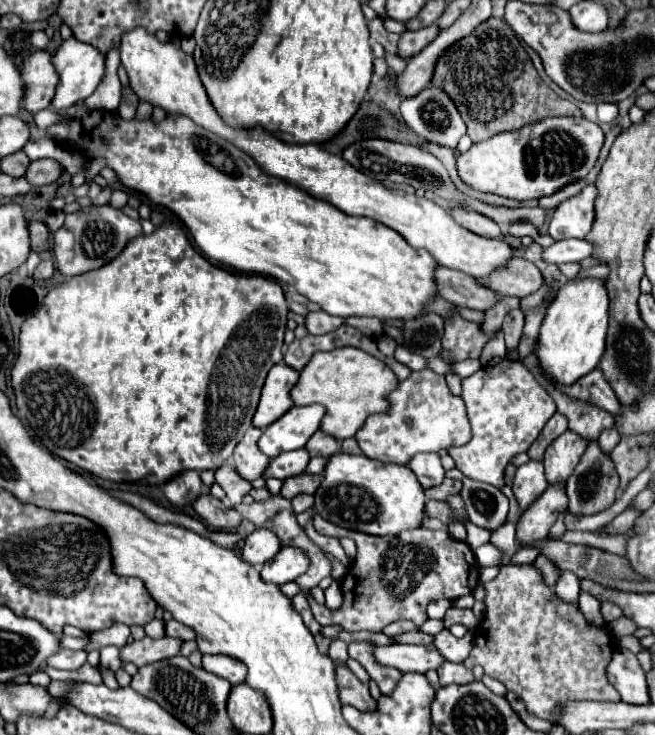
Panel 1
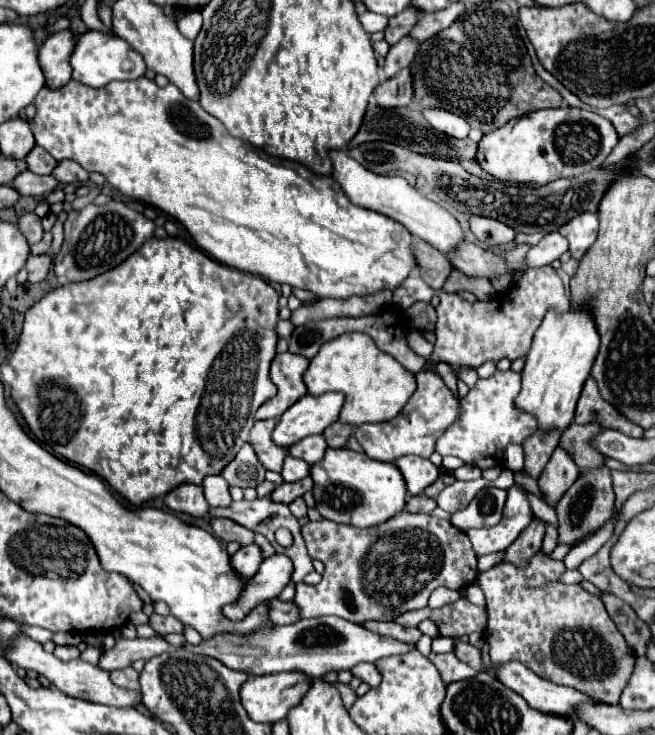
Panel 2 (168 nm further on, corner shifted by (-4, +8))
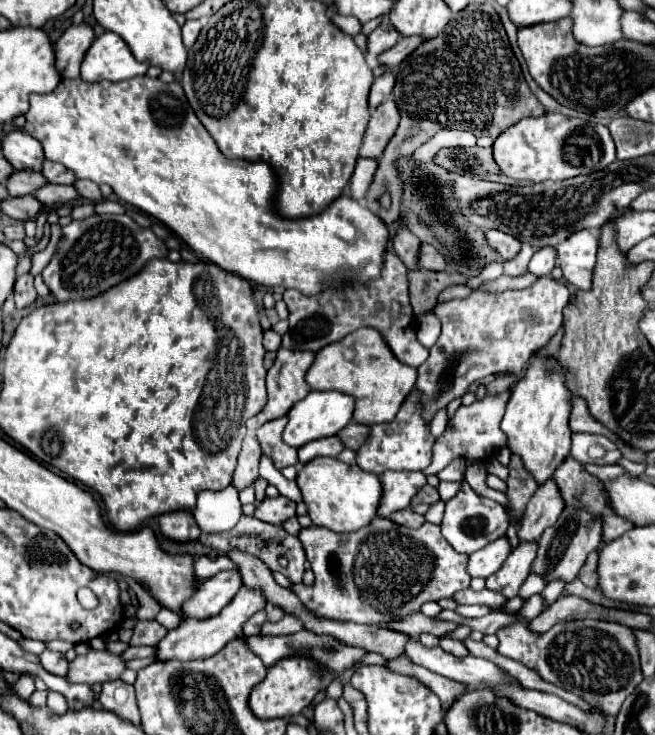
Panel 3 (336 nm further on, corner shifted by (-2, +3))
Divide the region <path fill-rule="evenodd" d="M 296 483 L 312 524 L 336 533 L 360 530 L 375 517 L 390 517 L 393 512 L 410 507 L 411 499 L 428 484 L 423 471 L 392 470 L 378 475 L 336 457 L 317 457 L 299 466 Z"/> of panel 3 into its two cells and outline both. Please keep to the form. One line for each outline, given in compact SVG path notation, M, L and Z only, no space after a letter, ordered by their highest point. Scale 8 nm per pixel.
M317 457L299 466L296 483L301 489L307 514L314 526L328 528L332 532L354 532L369 526L378 517L382 500L381 477L365 472L358 465L350 465L336 457Z
M392 470L380 474L382 500L378 516L390 517L397 510L410 507L411 499L428 484L423 471Z

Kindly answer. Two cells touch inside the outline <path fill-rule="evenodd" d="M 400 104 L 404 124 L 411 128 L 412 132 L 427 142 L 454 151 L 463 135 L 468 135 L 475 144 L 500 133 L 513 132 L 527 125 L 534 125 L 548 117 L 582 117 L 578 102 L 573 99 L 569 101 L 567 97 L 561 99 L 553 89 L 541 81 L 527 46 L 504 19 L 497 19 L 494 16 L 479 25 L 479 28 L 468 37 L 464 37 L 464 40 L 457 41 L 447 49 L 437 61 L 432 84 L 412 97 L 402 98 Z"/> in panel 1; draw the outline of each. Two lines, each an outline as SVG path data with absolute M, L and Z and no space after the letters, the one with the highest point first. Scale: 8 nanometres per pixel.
M494 16L443 53L437 61L432 84L442 86L442 89L450 94L455 106L458 106L462 119L466 122L468 129L466 135L474 144L500 133L513 132L527 125L534 125L548 117L582 117L578 102L573 99L569 101L567 97L561 99L553 89L541 81L527 46L504 19L497 19Z
M429 84L425 89L412 97L402 98L400 113L404 124L412 129L416 135L420 135L427 142L439 144L456 151L459 140L467 133L467 125L462 119L458 106L446 90L437 84Z

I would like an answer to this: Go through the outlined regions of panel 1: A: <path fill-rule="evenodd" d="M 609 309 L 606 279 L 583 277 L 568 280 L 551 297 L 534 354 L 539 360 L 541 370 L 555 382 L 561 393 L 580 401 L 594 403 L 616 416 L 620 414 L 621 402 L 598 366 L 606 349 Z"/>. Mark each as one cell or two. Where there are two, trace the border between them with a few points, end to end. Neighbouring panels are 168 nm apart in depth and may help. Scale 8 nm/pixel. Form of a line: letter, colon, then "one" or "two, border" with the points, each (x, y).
A: two, border (598, 366), (595, 366), (571, 384), (555, 383)

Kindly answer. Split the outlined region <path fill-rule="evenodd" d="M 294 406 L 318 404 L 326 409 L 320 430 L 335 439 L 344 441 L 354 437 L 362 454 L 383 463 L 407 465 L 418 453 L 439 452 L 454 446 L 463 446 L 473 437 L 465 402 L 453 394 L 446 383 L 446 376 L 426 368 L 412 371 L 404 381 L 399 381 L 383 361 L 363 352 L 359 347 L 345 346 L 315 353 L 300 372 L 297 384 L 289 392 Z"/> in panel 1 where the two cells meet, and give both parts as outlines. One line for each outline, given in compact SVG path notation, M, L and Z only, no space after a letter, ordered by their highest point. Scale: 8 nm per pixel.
M345 346L315 353L303 367L299 380L289 395L294 406L323 406L326 412L320 423L320 430L342 442L356 435L366 417L387 410L388 394L399 383L397 376L386 363L363 352L359 347Z
M428 368L412 371L388 394L387 402L387 410L366 417L354 435L362 454L370 459L407 465L418 453L463 446L473 437L465 402L450 391L446 376Z

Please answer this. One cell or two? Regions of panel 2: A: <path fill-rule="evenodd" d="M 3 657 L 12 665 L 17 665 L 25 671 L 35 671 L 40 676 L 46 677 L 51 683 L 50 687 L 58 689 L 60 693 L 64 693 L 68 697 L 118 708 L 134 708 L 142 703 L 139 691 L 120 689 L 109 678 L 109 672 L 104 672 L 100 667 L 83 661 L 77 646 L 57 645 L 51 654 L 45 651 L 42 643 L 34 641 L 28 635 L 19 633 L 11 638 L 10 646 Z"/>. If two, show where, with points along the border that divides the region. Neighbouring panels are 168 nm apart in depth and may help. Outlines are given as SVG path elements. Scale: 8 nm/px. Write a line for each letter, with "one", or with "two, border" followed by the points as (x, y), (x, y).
A: two, border (52, 654), (65, 661), (76, 657), (79, 658)

